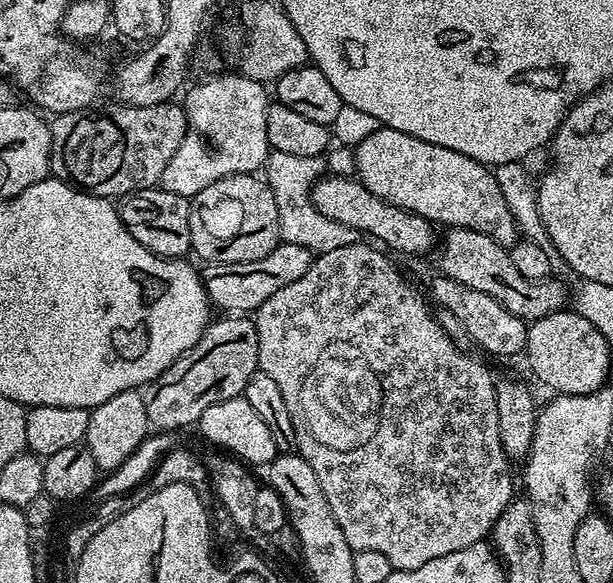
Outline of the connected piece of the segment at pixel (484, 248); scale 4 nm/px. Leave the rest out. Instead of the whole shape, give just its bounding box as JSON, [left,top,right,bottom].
[437,228,569,322]

